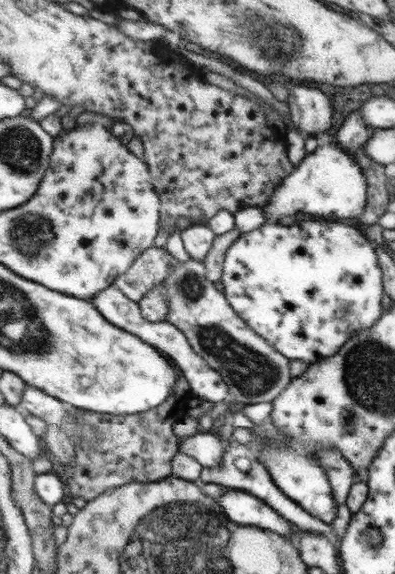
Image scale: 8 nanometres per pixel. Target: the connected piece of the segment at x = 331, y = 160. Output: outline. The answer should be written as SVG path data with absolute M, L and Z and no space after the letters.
M336 140L323 143L298 162L295 170L272 194L271 201L262 207L266 220L268 216L279 222L285 216L316 214L324 220L357 224L358 218L364 214L365 200L368 197L365 196L368 182L365 182L365 174L361 169L353 154L346 151Z

